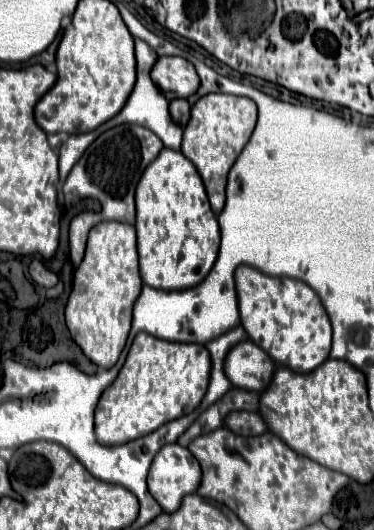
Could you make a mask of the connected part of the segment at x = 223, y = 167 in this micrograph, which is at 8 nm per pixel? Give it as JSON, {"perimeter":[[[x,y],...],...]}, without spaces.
{"perimeter":[[[207,94],[197,100],[197,104],[191,110],[189,124],[183,132],[183,146],[181,152],[195,164],[197,172],[203,178],[211,208],[215,214],[219,214],[225,206],[225,184],[227,174],[245,148],[253,128],[257,122],[257,106],[251,102],[251,98],[239,98],[231,94]]]}

